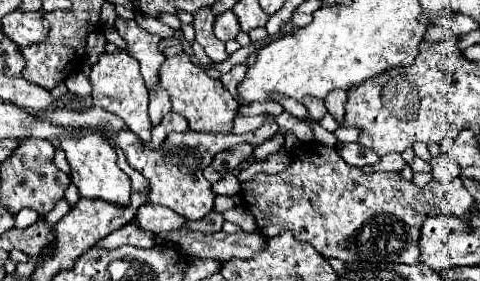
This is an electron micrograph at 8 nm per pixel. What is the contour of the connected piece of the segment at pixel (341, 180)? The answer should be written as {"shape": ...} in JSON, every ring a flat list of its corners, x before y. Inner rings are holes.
{"shape":[[312,141,304,143,294,153,294,159,284,173,256,173,244,185,242,201,266,237,276,237,282,231,292,231,298,241,310,243,322,257,334,257,344,263,418,263,420,227,430,213,438,213,438,205,444,195,444,185,436,181,420,189,414,183,402,181,400,173,362,173,358,167,352,167,342,157,338,157,334,147]]}

